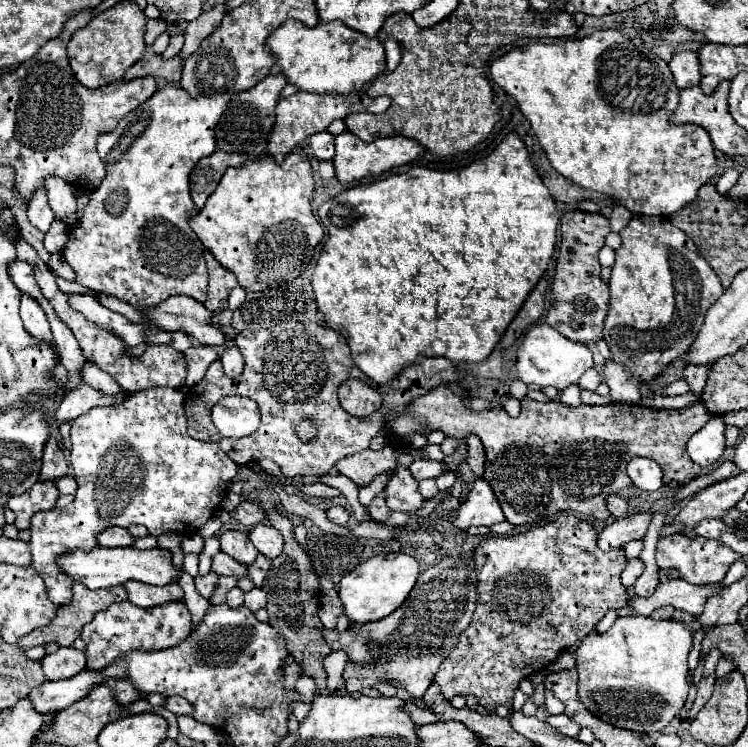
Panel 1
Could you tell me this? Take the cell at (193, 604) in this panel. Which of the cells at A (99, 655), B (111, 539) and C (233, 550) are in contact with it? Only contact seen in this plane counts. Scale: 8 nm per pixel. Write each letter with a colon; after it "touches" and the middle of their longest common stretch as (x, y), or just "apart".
A: touches (189, 612)
B: apart
C: apart

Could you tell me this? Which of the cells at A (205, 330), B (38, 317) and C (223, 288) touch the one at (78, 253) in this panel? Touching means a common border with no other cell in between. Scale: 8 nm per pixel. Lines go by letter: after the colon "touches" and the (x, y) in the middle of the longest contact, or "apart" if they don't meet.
A: touches (172, 296)
B: apart
C: touches (207, 274)

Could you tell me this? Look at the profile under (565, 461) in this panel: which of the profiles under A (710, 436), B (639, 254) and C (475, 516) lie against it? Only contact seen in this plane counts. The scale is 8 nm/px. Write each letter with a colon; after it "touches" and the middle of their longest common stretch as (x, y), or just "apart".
A: touches (689, 439)
B: touches (625, 402)
C: touches (495, 496)

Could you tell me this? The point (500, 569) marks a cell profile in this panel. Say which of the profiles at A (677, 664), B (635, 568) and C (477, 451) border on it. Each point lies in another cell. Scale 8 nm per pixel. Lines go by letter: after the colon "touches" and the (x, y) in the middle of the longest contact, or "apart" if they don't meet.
A: touches (580, 641)
B: touches (621, 573)
C: apart

